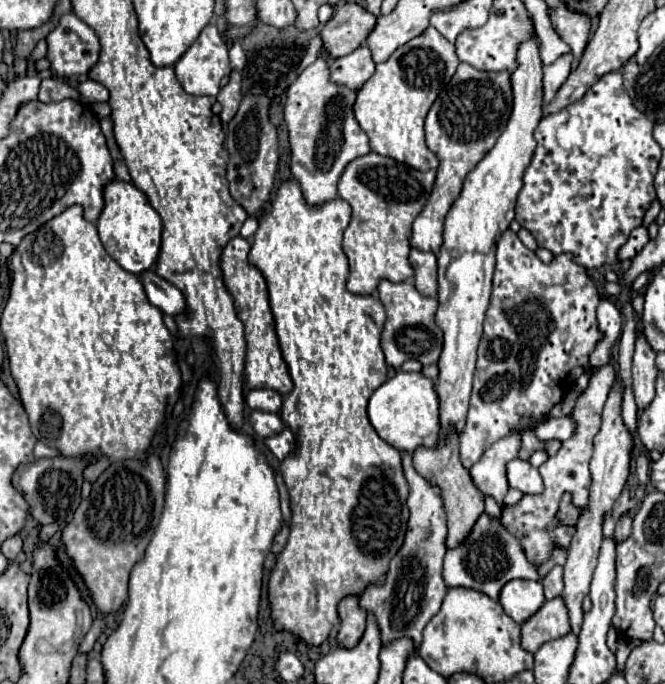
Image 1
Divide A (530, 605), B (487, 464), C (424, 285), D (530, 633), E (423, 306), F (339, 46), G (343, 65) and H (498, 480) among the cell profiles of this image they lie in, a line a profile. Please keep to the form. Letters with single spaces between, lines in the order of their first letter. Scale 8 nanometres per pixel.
A
B H
C
D
E
F
G

